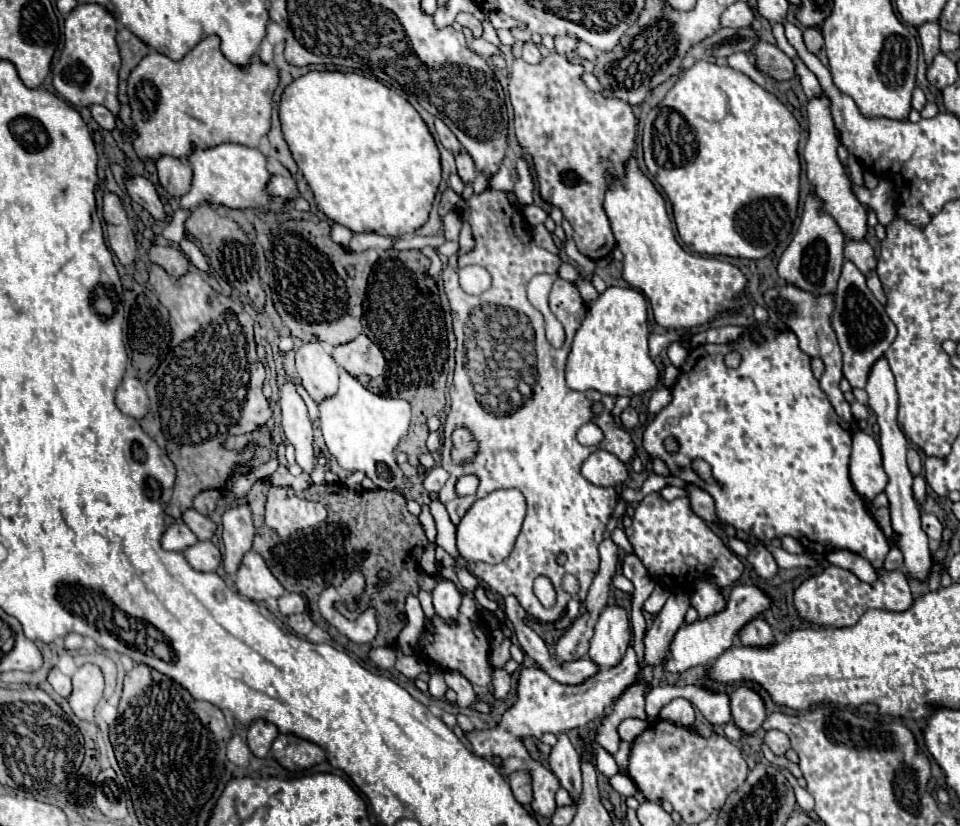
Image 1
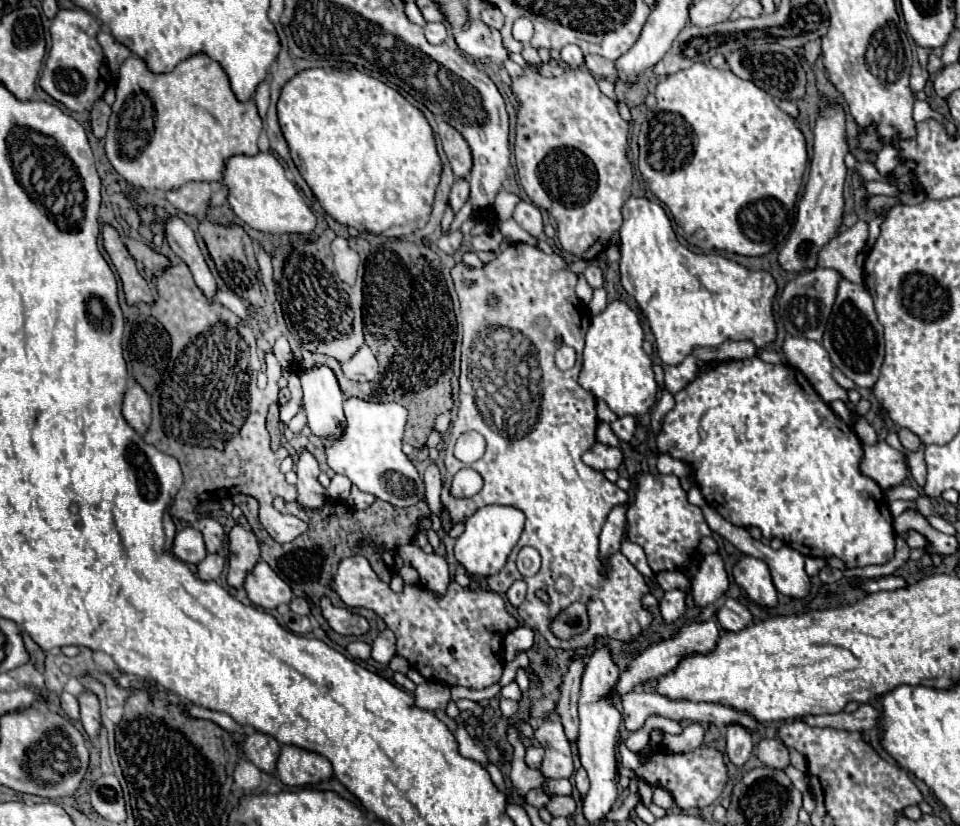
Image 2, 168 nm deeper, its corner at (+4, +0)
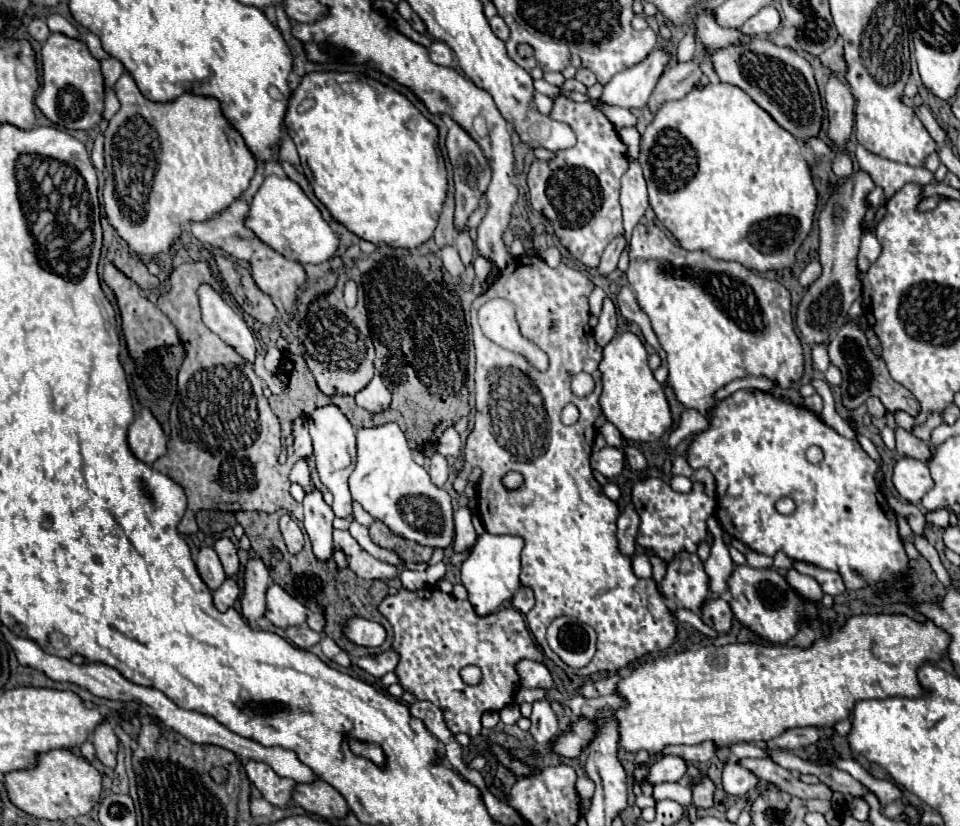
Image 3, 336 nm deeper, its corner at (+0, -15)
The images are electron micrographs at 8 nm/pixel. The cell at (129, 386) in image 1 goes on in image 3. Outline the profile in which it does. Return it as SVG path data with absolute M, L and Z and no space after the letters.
M143 408L135 422L129 426L127 444L133 456L145 464L153 464L163 452L167 452L167 438L155 416Z

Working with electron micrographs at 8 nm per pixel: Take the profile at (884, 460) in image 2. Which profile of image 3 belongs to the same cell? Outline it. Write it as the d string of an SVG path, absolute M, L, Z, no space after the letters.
M915 458L897 460L893 468L893 486L907 502L919 502L933 488L929 466Z

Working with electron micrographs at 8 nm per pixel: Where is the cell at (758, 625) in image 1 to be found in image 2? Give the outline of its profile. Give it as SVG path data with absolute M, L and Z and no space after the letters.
M727 599L725 605L717 609L717 621L721 627L725 627L725 631L737 633L739 629L745 629L753 621L753 617L745 605L735 599Z

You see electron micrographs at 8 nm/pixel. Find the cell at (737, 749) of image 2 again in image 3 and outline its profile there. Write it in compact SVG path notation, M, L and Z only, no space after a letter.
M727 762L723 768L723 790L729 796L745 796L757 786L757 776L753 772L747 772L735 762Z

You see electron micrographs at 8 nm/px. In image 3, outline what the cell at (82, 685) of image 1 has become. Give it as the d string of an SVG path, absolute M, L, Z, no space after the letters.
M109 722L101 724L95 732L93 732L93 746L97 752L97 758L107 766L107 768L115 768L117 764L117 750L119 750L119 740L113 732L113 726Z

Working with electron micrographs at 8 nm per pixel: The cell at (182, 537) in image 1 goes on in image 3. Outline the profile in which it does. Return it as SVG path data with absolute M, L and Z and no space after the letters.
M203 548L199 550L197 554L197 570L199 570L199 576L203 578L203 582L215 590L219 588L219 584L223 584L223 580L227 578L225 572L223 572L223 564L217 556L217 552L213 548Z

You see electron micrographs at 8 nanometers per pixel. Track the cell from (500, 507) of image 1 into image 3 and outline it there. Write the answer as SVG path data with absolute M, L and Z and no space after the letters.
M483 532L471 556L461 566L461 584L469 592L469 602L473 604L473 610L477 616L489 616L503 608L507 600L515 596L519 586L519 574L521 574L521 560L519 554L523 550L523 540L519 536L493 536L489 532Z

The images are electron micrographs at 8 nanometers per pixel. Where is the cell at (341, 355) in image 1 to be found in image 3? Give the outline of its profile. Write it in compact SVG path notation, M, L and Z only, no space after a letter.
M375 374L375 378L371 380L371 384L369 384L365 390L357 392L355 402L357 402L361 408L369 410L371 414L379 414L379 408L389 408L389 404L391 404L391 392L389 392L387 386L383 384L381 376Z

